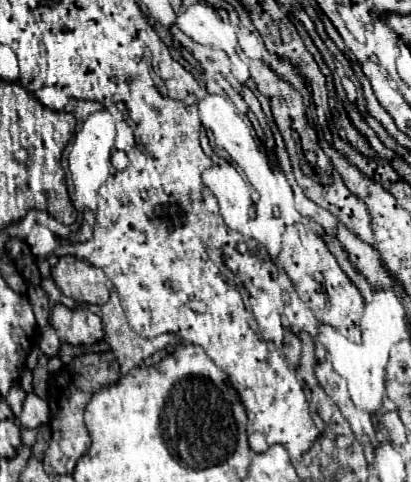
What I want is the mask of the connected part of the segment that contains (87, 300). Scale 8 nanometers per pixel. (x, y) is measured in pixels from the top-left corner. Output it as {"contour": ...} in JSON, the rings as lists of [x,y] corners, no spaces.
{"contour":[[[61,256],[51,268],[51,276],[57,288],[79,304],[105,304],[109,300],[109,278],[105,272],[75,256]]]}

